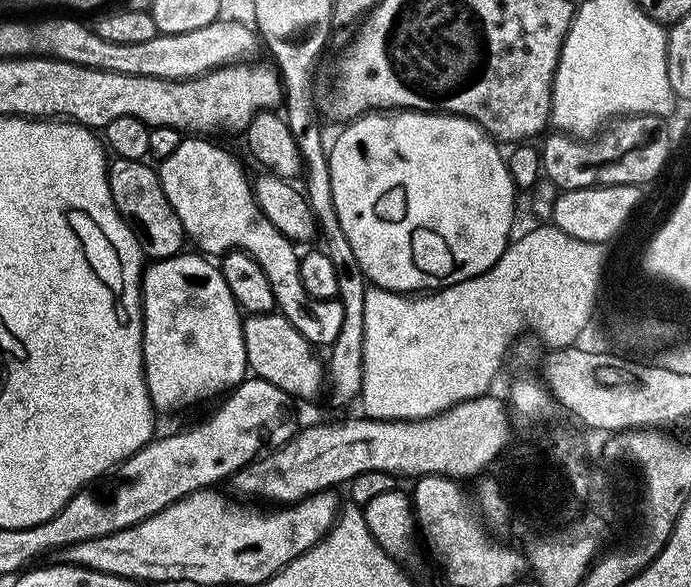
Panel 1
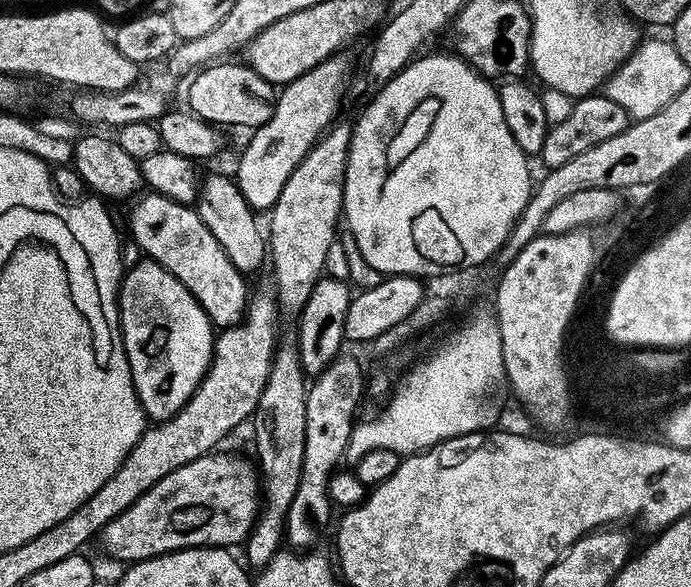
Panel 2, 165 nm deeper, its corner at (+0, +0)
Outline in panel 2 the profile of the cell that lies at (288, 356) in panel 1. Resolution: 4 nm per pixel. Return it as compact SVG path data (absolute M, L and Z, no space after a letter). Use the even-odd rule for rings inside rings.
M141 195L135 201L137 204L128 216L133 242L144 251L147 259L161 264L167 272L174 274L174 278L178 278L178 282L182 282L182 286L186 286L186 290L190 290L190 294L194 294L217 329L232 328L240 323L248 311L250 299L250 291L244 285L245 273L239 272L234 262L226 258L226 250L222 250L222 246L218 246L218 238L206 230L195 207L168 196L148 195Z

